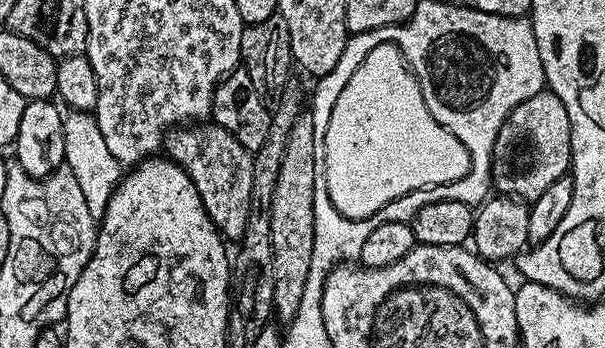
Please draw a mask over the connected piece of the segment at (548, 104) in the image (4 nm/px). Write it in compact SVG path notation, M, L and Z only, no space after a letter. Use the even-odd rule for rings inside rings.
M543 92L524 100L504 120L494 145L494 166L490 169L492 186L499 195L517 198L527 204L536 201L556 180L567 177L570 169L570 121L564 104L552 93Z

